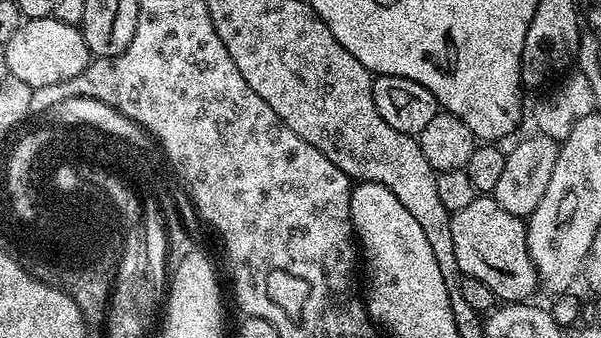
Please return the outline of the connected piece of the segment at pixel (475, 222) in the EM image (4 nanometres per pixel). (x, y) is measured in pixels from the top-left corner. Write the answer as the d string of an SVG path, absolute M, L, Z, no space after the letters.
M475 195L464 210L453 213L450 217L452 230L452 250L456 254L458 271L462 276L477 278L484 282L488 290L494 292L495 297L502 302L526 302L535 291L539 291L538 272L534 269L532 258L528 254L528 242L526 241L526 220L516 214L510 214L500 206L500 202L494 200L493 195Z

